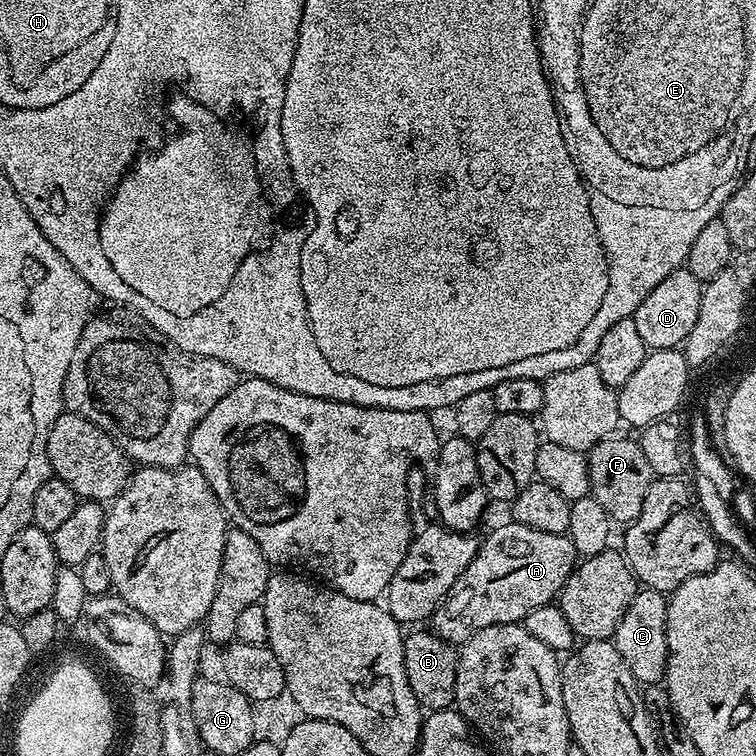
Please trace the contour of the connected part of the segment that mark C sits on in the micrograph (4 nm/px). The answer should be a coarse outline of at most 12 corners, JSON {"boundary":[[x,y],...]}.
{"boundary":[[641,587],[614,643],[630,674],[656,686],[668,671],[669,597]]}

